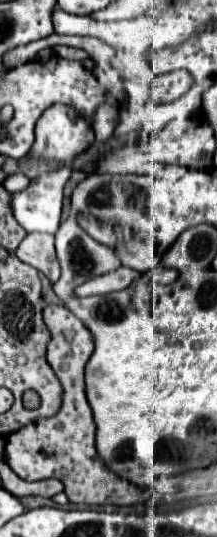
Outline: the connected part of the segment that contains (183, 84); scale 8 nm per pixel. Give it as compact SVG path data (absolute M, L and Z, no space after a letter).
M173 70L173 72L161 74L155 78L151 94L153 94L155 102L173 102L179 96L187 94L191 84L193 84L193 80L187 70Z

